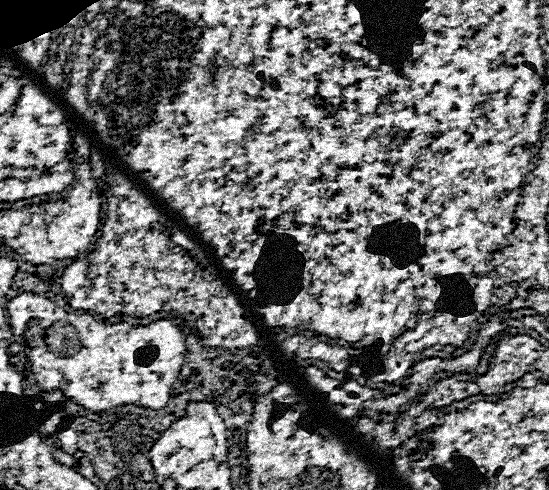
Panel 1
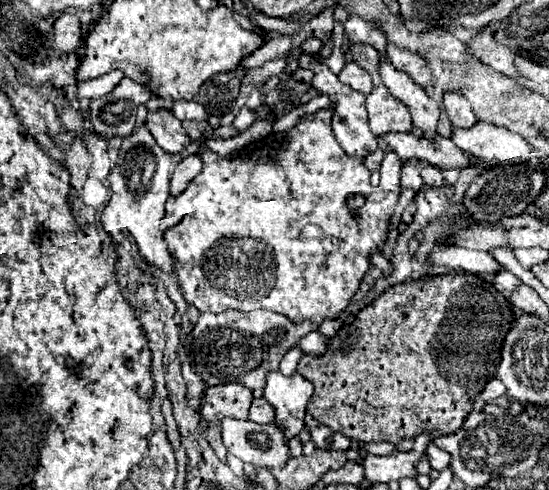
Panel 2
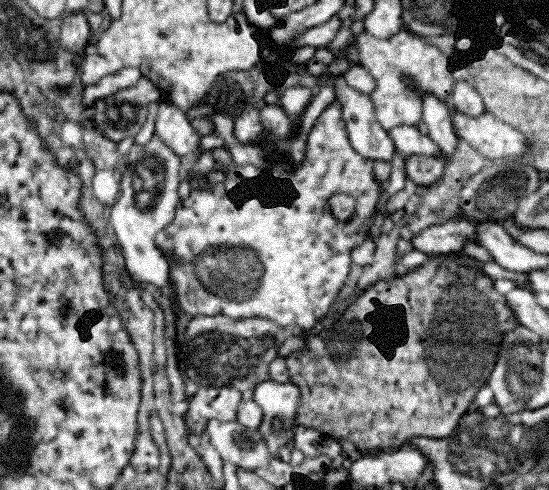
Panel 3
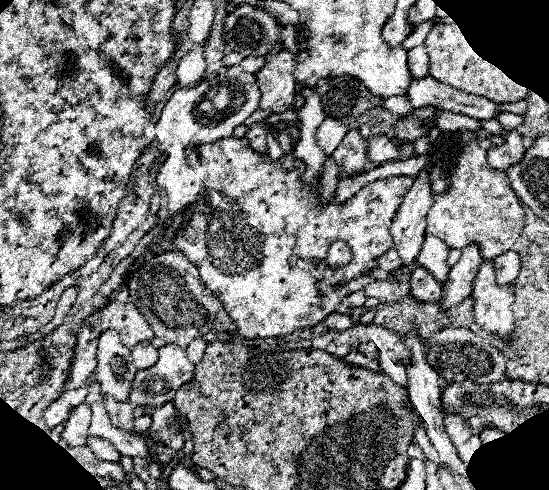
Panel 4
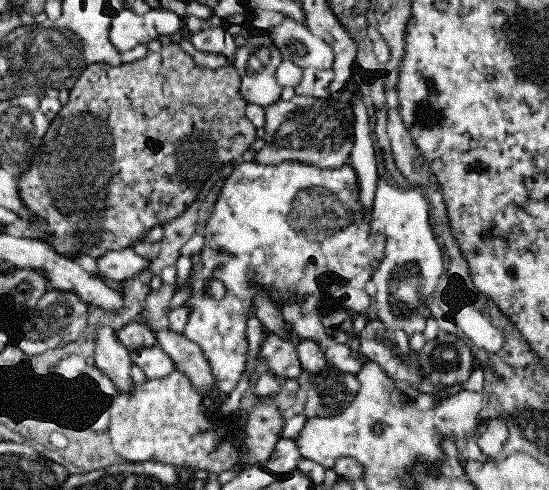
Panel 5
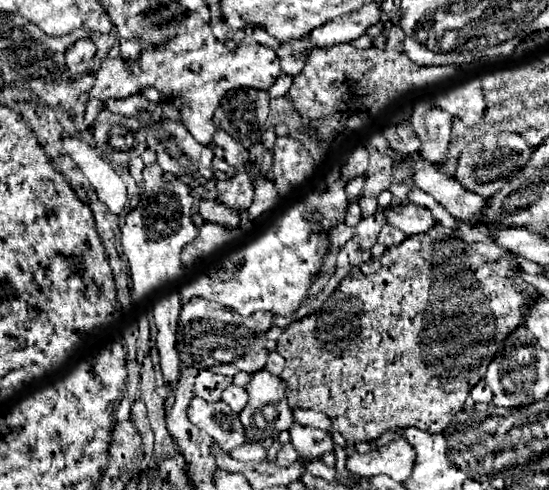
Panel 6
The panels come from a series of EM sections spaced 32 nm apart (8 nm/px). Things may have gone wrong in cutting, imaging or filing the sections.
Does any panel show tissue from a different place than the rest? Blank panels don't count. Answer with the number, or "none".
1

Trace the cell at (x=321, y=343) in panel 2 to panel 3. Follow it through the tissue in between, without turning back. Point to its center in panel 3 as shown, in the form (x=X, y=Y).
(x=294, y=344)

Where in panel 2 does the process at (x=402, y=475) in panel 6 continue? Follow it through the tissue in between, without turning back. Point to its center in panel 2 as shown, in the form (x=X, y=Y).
(x=379, y=469)

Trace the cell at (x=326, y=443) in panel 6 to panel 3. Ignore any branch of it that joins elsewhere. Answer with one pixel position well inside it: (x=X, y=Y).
(x=313, y=444)

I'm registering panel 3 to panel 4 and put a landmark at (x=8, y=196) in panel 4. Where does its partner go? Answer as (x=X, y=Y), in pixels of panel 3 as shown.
(x=40, y=401)

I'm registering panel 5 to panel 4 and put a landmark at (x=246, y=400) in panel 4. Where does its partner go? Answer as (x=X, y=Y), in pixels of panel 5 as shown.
(x=187, y=124)

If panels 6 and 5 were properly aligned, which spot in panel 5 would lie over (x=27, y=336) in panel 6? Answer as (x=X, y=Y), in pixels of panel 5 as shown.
(x=532, y=159)

